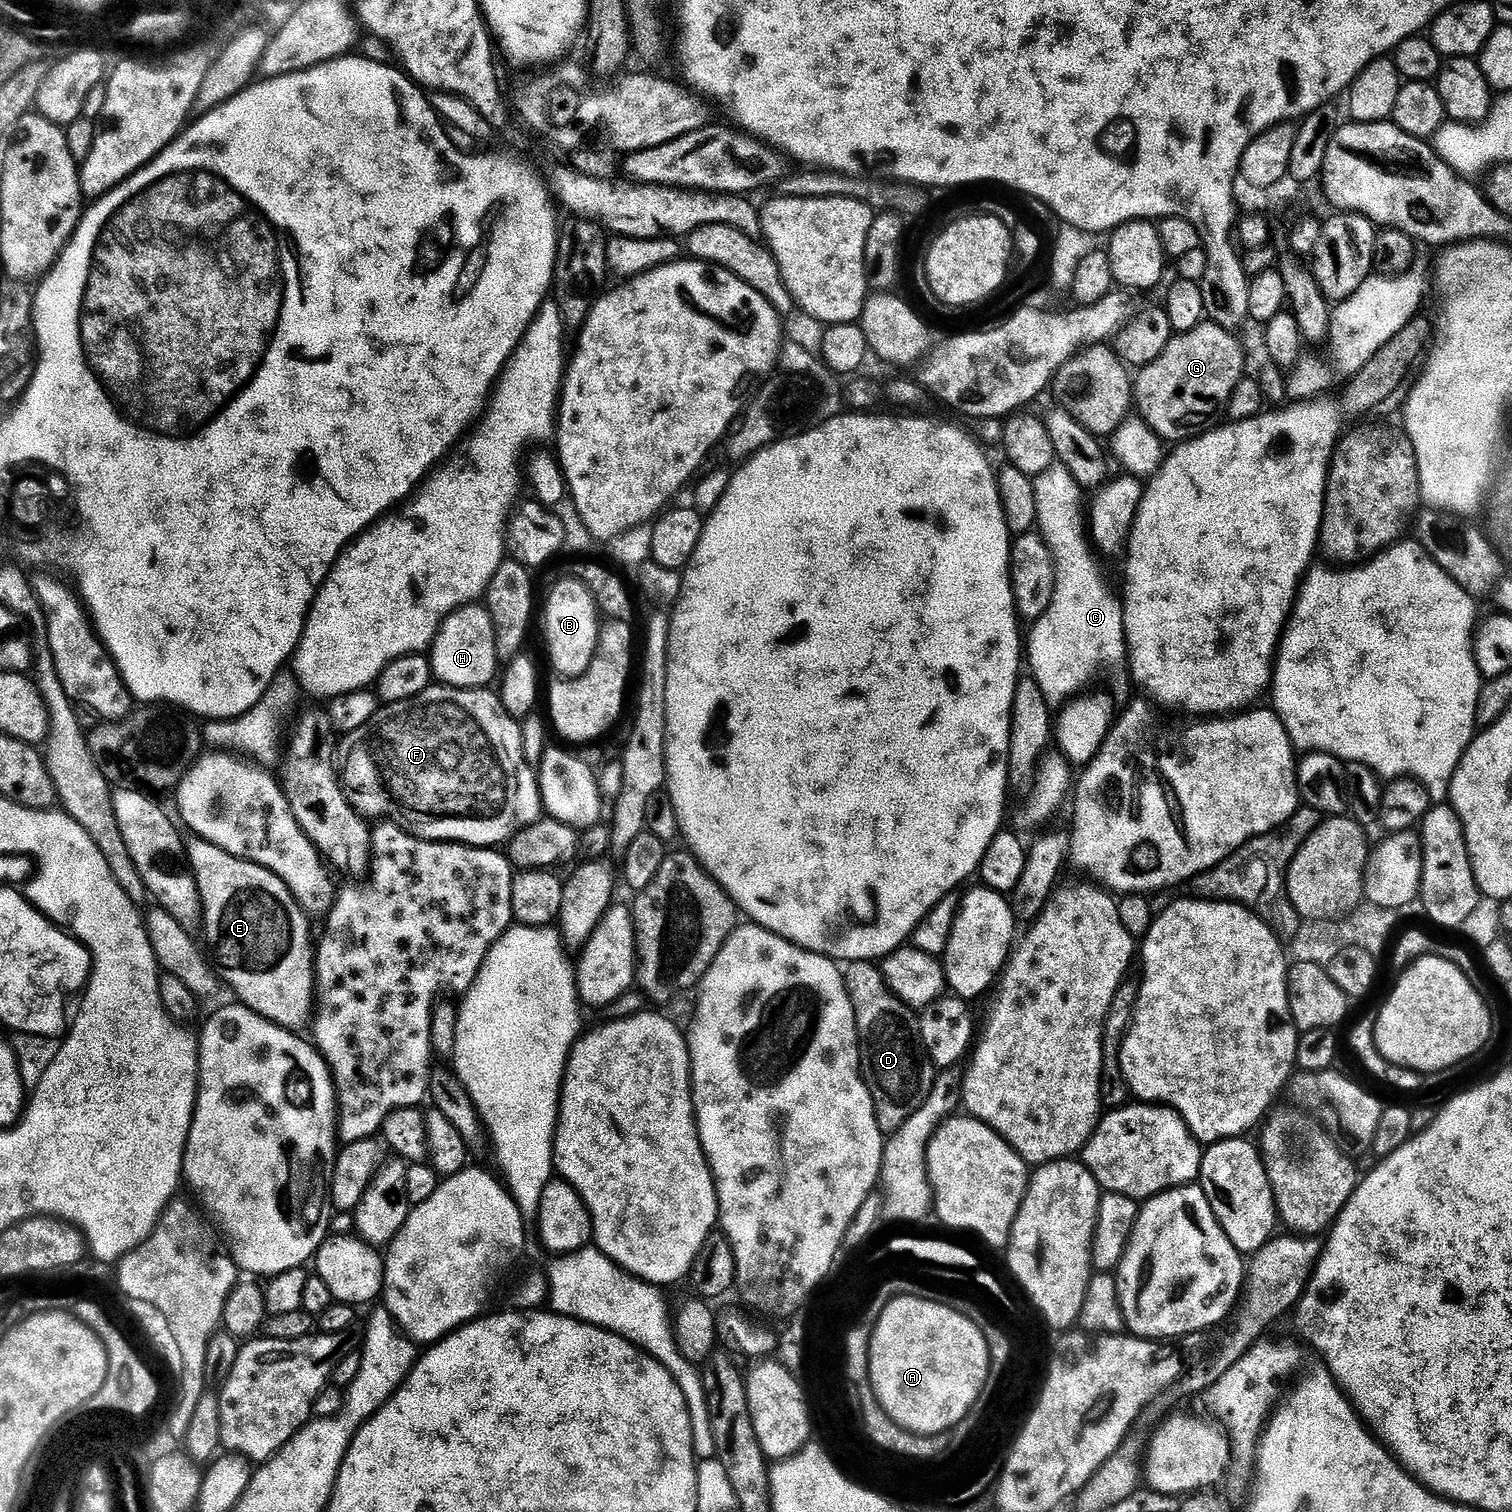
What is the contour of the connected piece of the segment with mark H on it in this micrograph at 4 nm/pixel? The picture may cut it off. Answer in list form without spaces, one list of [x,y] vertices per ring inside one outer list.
[[[473,602],[464,605],[456,612],[451,612],[444,619],[444,625],[430,649],[432,675],[441,684],[449,684],[451,688],[486,688],[498,676],[496,664],[496,627],[492,615],[483,603]]]

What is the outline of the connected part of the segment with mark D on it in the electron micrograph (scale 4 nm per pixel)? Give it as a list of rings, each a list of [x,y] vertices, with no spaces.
[[[893,992],[888,1002],[890,1008],[880,1012],[876,1020],[864,1028],[856,1026],[860,1039],[860,1070],[874,1098],[874,1106],[878,1107],[878,1096],[882,1096],[882,1102],[902,1110],[902,1122],[906,1122],[906,1114],[910,1114],[914,1106],[921,1107],[922,1102],[926,1102],[930,1090],[936,1085],[938,1069],[924,1046],[918,1046],[920,1022],[917,1013],[903,1004]]]

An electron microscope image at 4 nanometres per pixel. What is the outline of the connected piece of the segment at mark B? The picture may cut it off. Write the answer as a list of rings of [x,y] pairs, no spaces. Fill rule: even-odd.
[[[560,580],[553,586],[548,596],[548,605],[544,608],[544,640],[548,643],[548,660],[556,674],[564,678],[580,676],[588,669],[598,646],[601,623],[602,613],[596,606],[596,598],[583,580]]]

